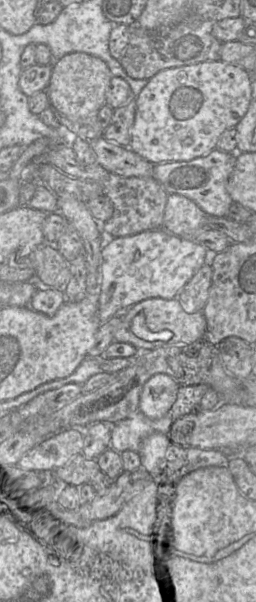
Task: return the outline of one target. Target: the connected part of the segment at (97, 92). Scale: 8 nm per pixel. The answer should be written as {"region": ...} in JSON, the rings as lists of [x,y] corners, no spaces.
{"region":[[[75,52],[63,56],[52,66],[46,92],[54,111],[70,120],[80,120],[91,114],[98,114],[100,108],[106,104],[106,92],[113,77],[108,65],[98,57]]]}

